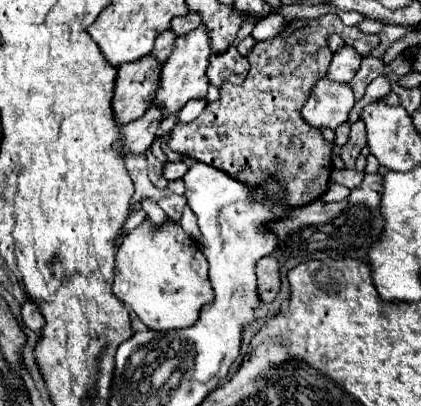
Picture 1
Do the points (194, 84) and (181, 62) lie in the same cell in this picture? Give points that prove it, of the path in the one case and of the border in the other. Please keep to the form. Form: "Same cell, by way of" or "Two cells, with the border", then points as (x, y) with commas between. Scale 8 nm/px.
Same cell, by way of (189, 59)

